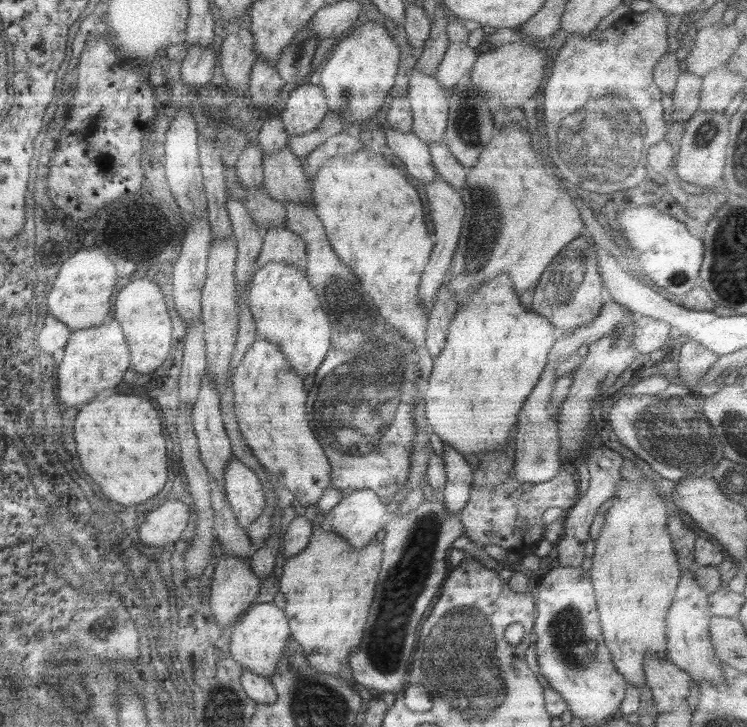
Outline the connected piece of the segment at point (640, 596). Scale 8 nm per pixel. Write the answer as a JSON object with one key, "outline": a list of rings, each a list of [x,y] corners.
{"outline":[[[620,477],[613,489],[611,500],[613,500],[611,506],[606,508],[605,515],[603,515],[601,532],[593,542],[595,547],[588,575],[592,590],[595,590],[594,602],[597,602],[600,634],[603,634],[604,645],[610,653],[612,664],[617,672],[621,673],[625,682],[629,682],[638,689],[646,684],[642,672],[644,658],[666,657],[664,619],[674,596],[680,570],[671,546],[671,537],[666,531],[665,505],[653,481],[645,478],[643,481],[633,483]]]}

